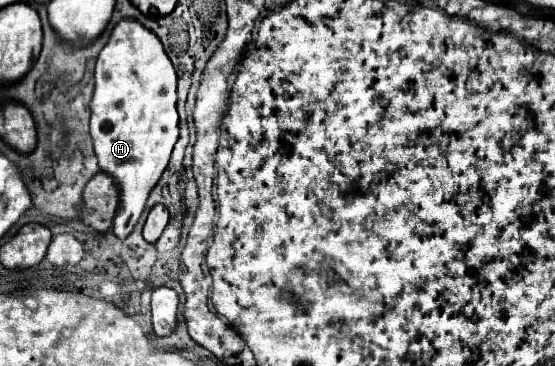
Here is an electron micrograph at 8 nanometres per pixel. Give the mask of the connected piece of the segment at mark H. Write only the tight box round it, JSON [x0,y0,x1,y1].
[90,19,178,239]

